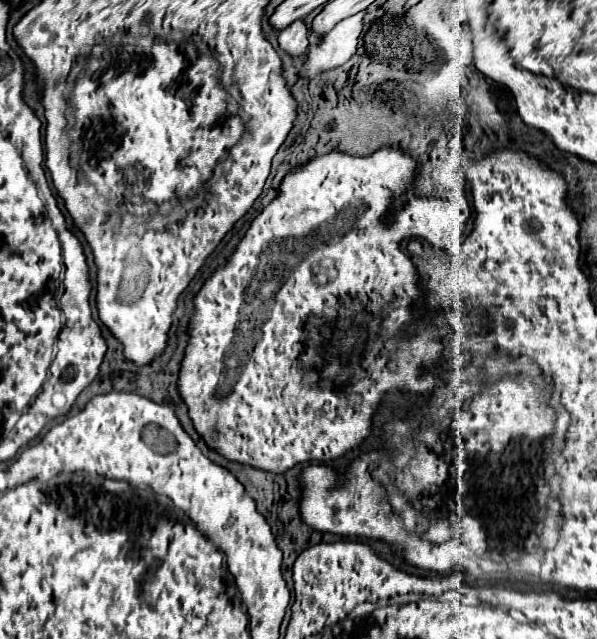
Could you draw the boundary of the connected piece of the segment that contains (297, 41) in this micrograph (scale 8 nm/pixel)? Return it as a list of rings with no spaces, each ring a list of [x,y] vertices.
[[[296,20],[290,28],[282,30],[278,34],[278,44],[280,48],[290,54],[292,58],[300,58],[308,50],[308,30],[302,20]]]

